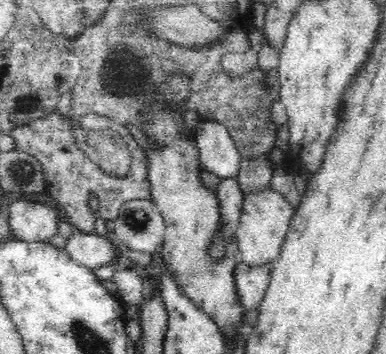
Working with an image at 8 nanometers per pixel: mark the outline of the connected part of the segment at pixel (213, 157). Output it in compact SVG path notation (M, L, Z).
M212 118L195 121L194 126L202 170L216 175L218 179L237 177L242 157L228 128Z

